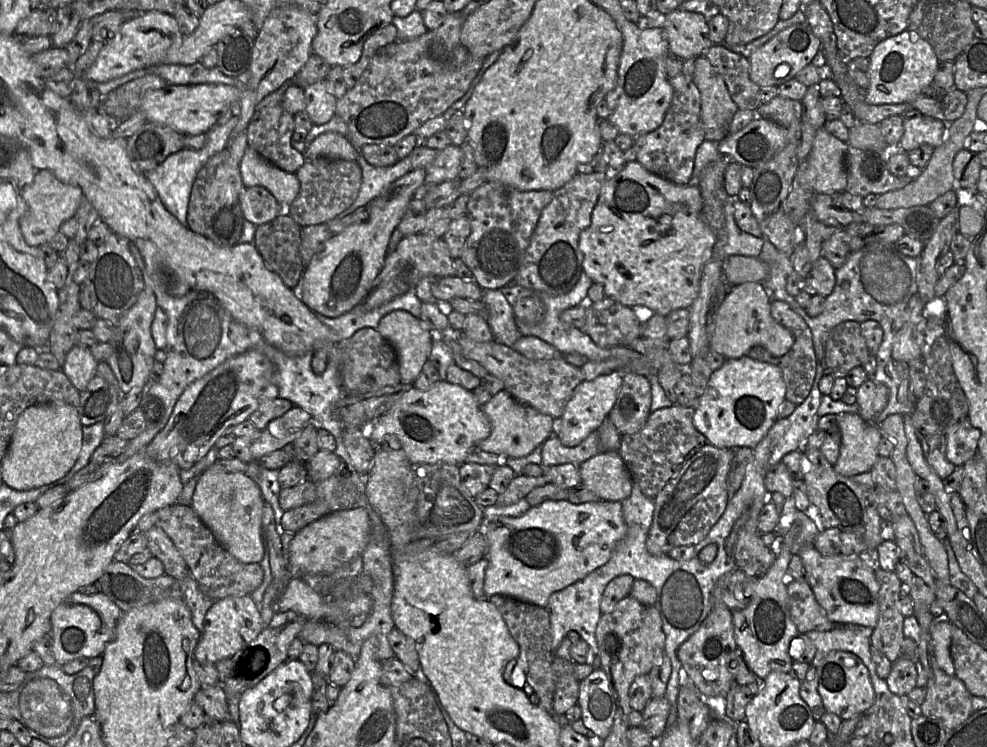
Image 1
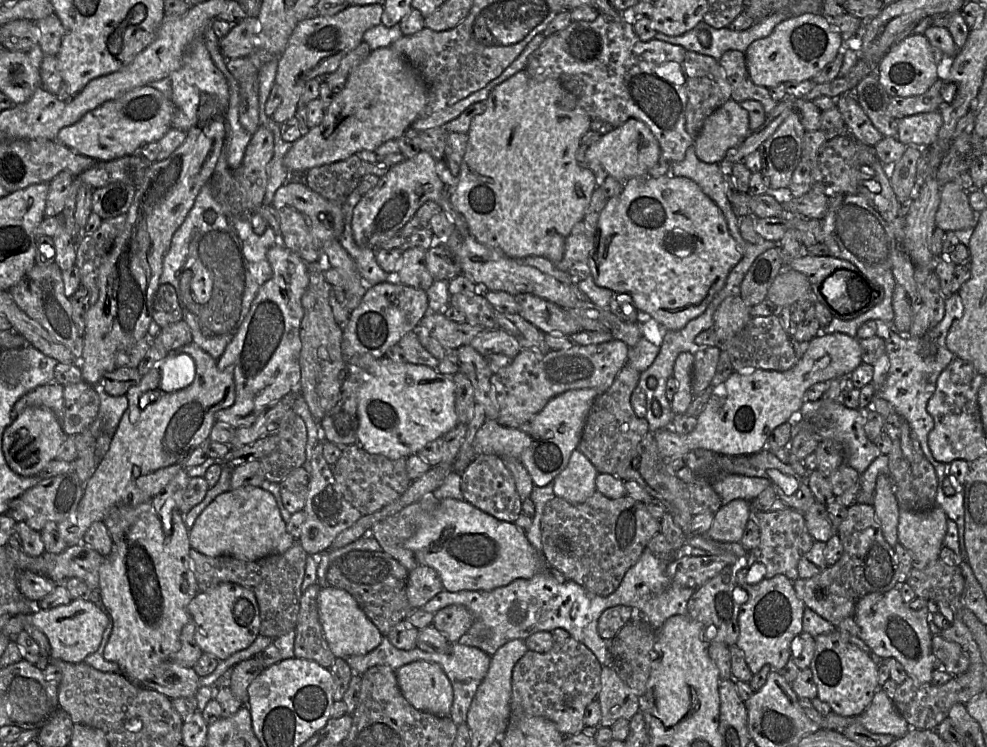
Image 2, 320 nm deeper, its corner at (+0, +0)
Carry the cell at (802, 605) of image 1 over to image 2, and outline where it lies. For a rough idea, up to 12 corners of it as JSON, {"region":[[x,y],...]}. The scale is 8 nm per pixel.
{"region":[[932,637],[936,668],[953,676],[969,667],[961,645]]}

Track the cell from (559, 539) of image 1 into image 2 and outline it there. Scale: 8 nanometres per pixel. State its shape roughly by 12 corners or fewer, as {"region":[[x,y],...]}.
{"region":[[420,500],[404,542],[443,590],[490,591],[548,567],[515,523]]}

